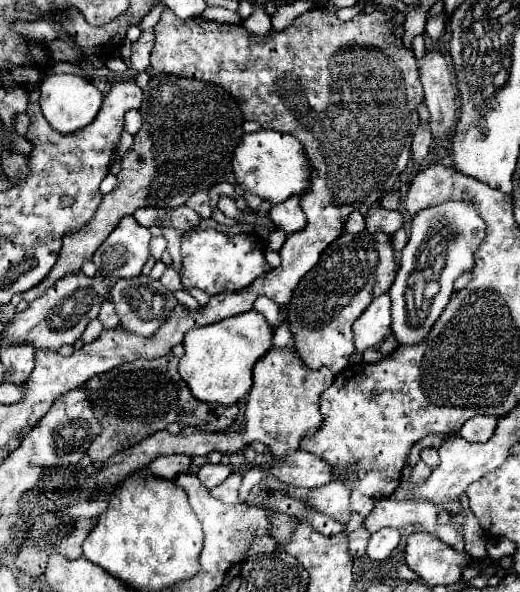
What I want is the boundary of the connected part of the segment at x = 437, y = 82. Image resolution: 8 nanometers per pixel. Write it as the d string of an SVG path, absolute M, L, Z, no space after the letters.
M438 48L424 52L418 72L426 94L424 102L432 114L430 128L432 134L440 140L448 132L452 132L456 124L456 90L452 74L448 70L444 54Z

